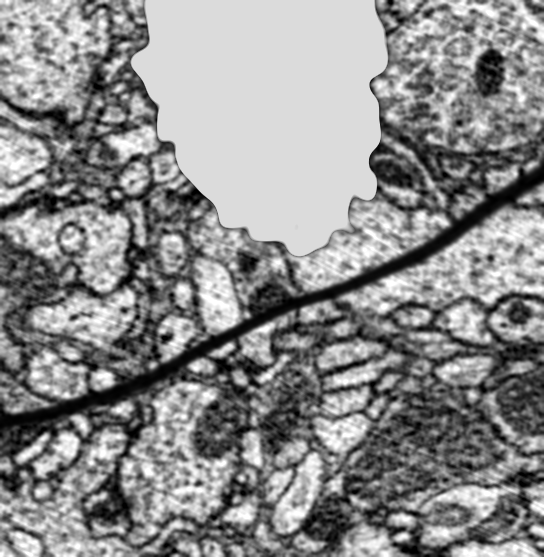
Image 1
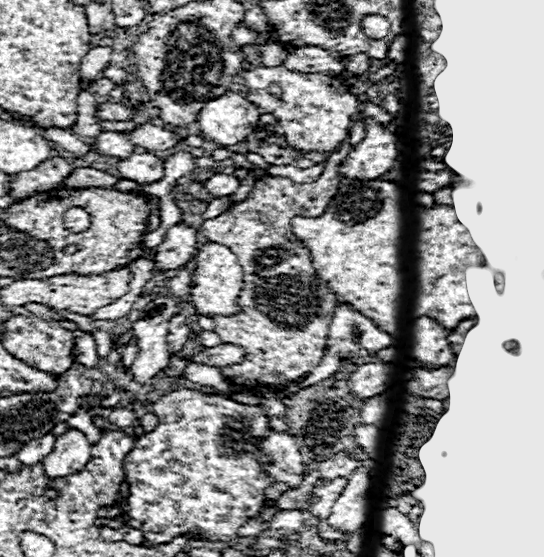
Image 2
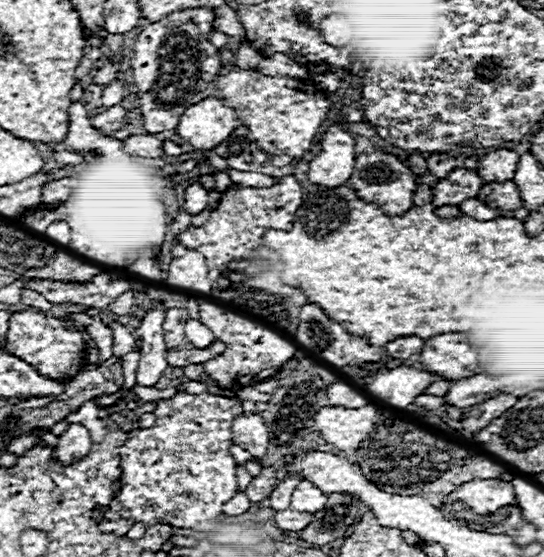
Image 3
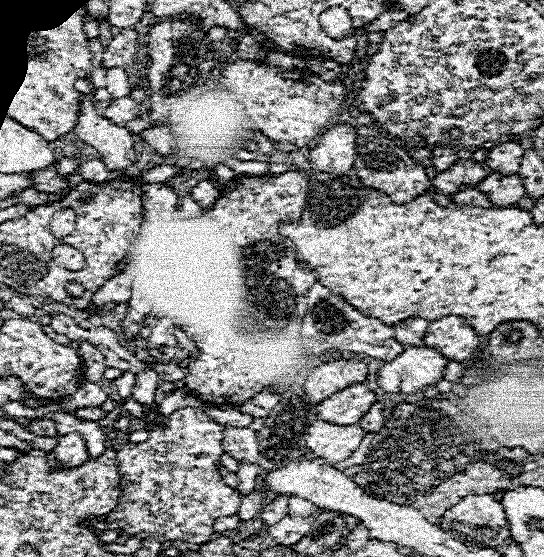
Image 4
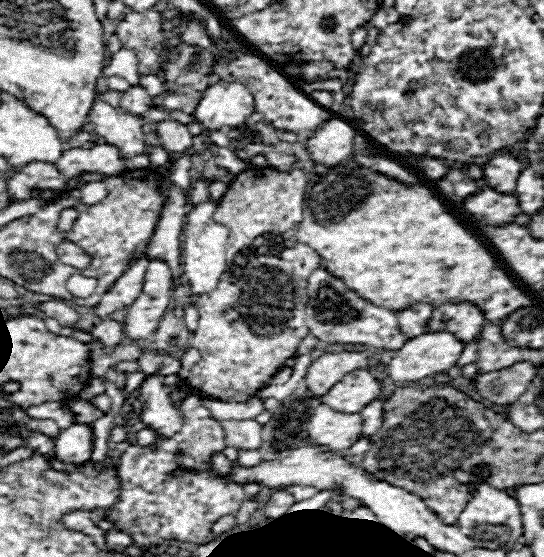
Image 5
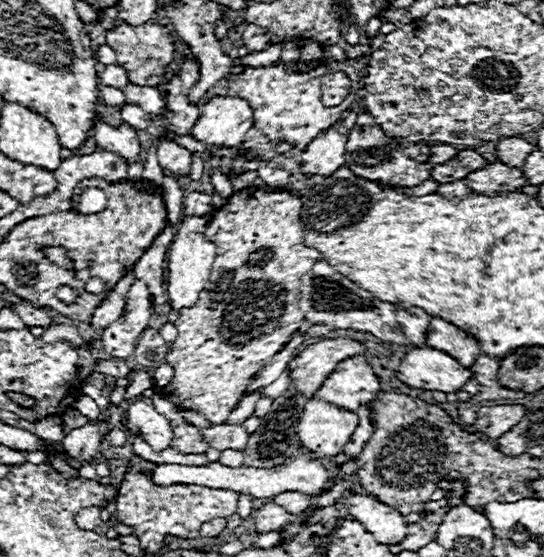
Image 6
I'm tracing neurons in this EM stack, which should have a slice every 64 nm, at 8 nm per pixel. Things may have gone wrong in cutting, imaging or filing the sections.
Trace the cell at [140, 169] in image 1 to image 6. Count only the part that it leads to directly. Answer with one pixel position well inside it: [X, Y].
[125, 142]

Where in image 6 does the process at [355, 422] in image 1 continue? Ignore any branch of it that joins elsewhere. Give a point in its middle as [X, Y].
[323, 428]

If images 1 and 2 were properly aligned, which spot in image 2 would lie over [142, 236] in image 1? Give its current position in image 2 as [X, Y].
[155, 224]

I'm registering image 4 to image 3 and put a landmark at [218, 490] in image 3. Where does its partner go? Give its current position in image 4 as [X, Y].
[212, 502]

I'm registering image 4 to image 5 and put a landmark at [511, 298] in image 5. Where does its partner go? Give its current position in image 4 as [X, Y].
[494, 316]

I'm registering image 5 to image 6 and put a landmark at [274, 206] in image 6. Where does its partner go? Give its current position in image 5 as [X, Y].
[279, 191]

